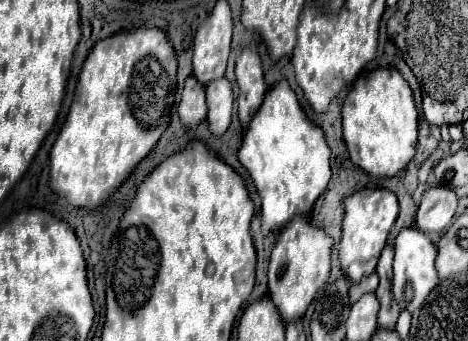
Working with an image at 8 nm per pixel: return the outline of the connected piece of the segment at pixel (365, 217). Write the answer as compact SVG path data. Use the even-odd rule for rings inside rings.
M359 189L351 197L343 201L345 217L343 217L343 235L339 243L339 263L349 281L359 281L363 275L371 275L375 271L381 249L387 243L389 231L397 217L397 197L387 189Z

